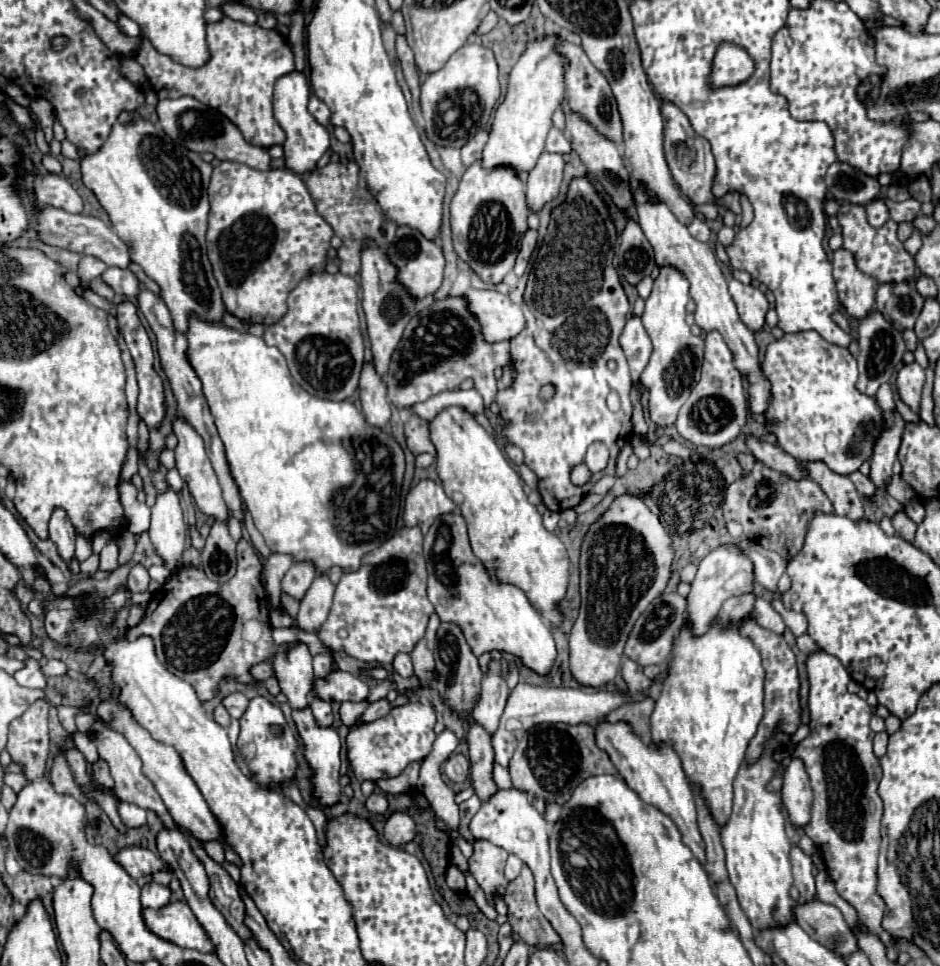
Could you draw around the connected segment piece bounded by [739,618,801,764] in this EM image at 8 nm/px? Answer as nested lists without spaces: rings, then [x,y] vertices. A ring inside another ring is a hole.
[[[745,618],[739,624],[739,632],[745,638],[749,638],[753,642],[753,646],[759,650],[763,668],[765,668],[765,714],[763,714],[763,720],[759,722],[757,734],[751,738],[747,752],[745,752],[745,764],[753,764],[759,760],[759,756],[763,756],[763,748],[765,748],[767,740],[771,740],[771,736],[777,730],[791,736],[799,728],[799,724],[801,724],[801,704],[799,704],[801,682],[799,682],[799,674],[797,674],[797,666],[795,666],[795,654],[781,636],[777,636],[771,630],[761,628],[753,618]]]

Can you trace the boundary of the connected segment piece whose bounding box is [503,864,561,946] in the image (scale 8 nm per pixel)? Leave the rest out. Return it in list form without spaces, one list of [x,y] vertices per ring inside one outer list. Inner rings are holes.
[[[523,864],[519,876],[505,888],[503,900],[507,904],[507,918],[515,934],[529,946],[559,944],[561,938],[539,912],[535,902],[535,878],[527,864]]]

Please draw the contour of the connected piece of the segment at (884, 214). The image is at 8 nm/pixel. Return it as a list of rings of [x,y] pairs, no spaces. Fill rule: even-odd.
[[[883,196],[873,198],[873,200],[865,206],[865,212],[867,212],[867,220],[869,220],[869,224],[875,226],[875,228],[883,226],[883,224],[889,220],[889,208],[887,208]]]

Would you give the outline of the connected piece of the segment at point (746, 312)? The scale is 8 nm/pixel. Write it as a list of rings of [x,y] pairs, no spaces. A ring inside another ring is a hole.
[[[739,280],[729,282],[729,294],[737,304],[737,312],[741,320],[753,330],[759,332],[765,326],[765,314],[769,310],[769,302],[765,294],[753,286],[745,286]]]

